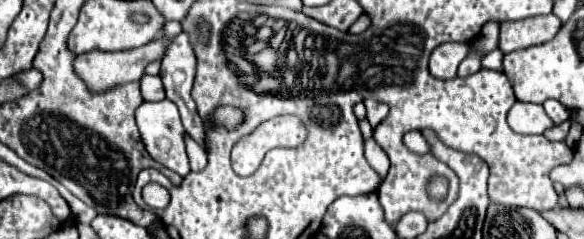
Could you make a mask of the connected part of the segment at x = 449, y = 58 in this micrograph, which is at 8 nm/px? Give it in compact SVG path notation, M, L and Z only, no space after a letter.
M448 42L439 45L429 58L429 71L433 77L451 79L457 75L459 63L471 53L471 43Z

